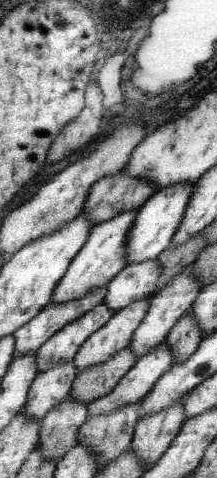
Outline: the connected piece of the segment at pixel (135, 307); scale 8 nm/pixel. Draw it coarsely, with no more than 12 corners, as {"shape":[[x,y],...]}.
{"shape":[[147,298],[116,311],[76,352],[77,371],[129,347]]}

